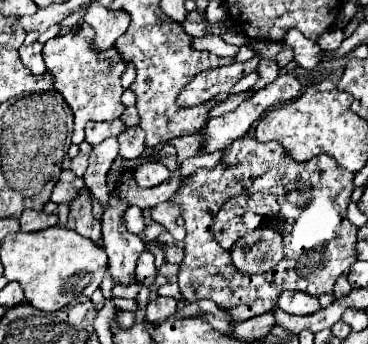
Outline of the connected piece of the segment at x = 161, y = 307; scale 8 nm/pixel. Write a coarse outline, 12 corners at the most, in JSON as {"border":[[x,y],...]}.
{"border":[[174,298],[148,302],[146,318],[160,324],[176,312]]}

